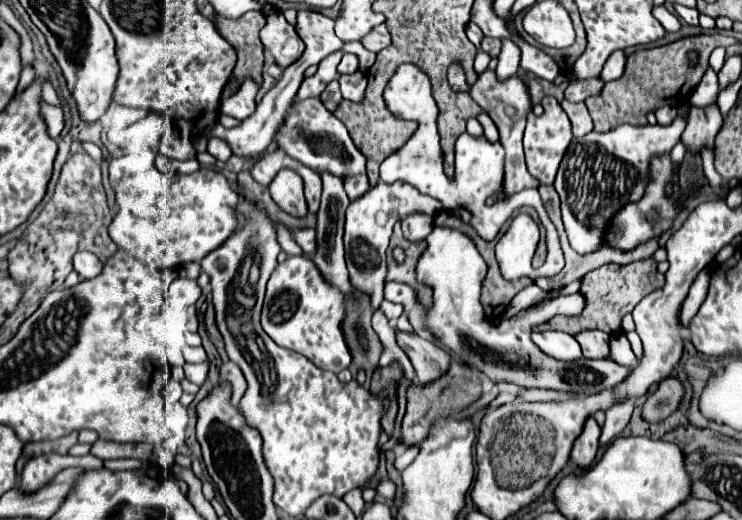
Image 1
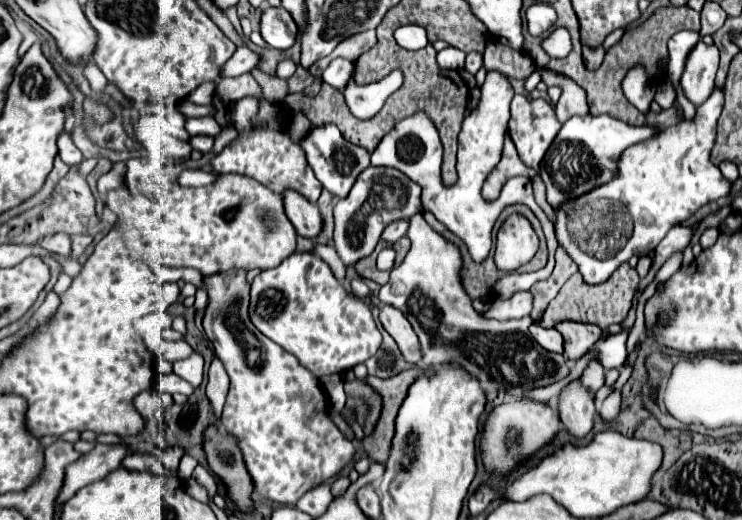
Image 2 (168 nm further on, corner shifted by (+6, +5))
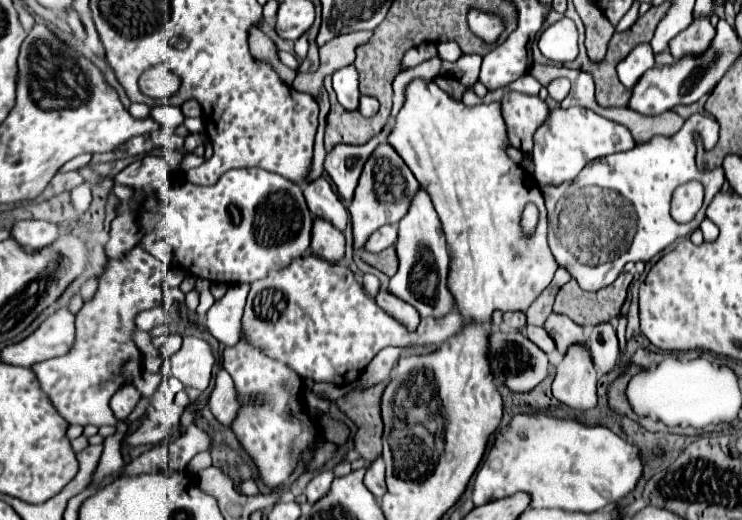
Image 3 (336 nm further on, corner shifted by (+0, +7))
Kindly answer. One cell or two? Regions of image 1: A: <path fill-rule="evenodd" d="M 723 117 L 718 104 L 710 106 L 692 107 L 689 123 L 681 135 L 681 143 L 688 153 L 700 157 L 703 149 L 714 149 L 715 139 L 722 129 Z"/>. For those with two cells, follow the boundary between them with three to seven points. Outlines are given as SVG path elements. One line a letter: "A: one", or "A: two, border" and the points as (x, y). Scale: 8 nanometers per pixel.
A: one

